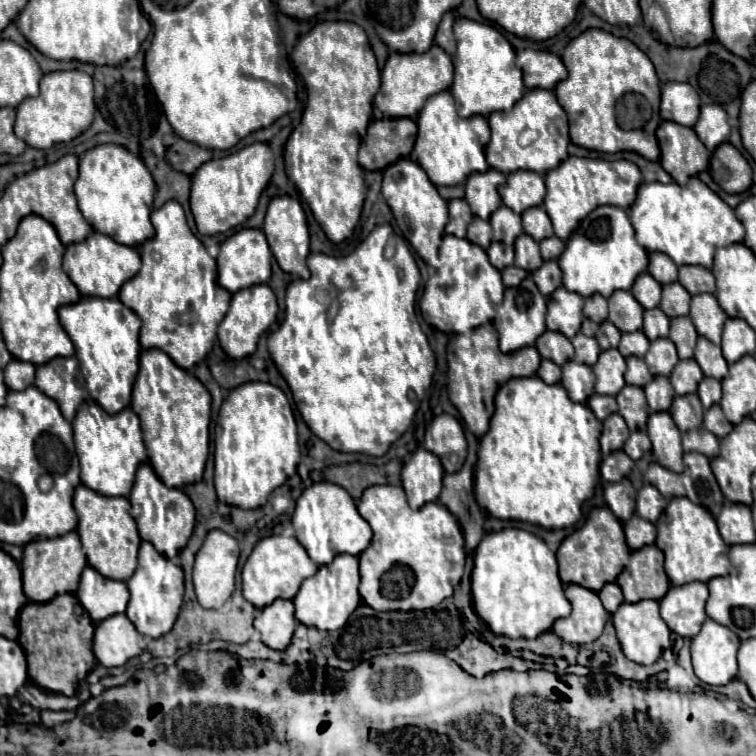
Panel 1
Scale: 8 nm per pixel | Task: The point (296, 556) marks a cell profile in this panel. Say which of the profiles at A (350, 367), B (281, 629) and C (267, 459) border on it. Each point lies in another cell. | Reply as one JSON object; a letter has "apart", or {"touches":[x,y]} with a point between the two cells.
{"A":"apart","B":{"touches":[272,602]},"C":"apart"}

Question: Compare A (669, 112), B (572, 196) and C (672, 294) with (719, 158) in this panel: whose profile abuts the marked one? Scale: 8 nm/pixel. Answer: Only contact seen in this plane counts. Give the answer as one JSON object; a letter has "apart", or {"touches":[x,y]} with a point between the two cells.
{"A":"apart","B":"apart","C":"apart"}

